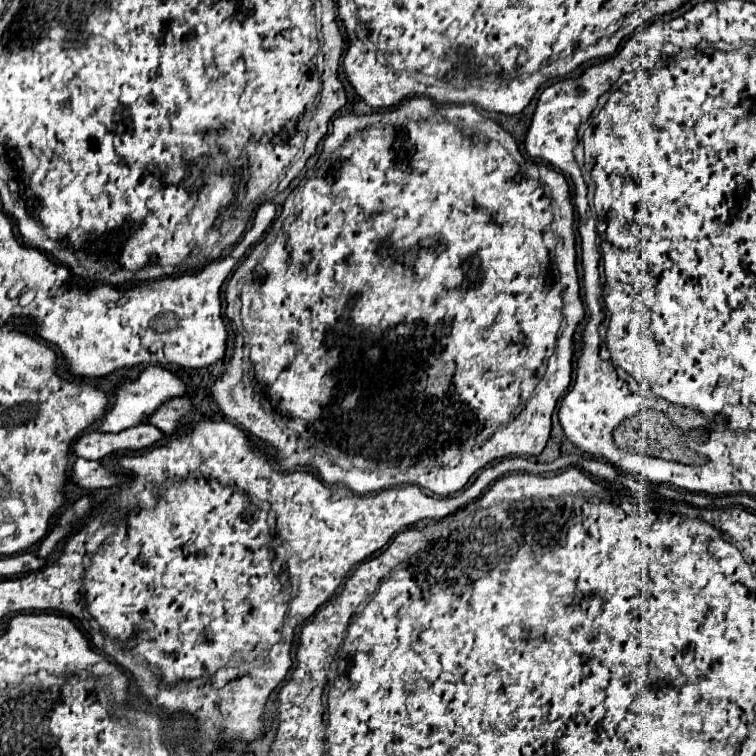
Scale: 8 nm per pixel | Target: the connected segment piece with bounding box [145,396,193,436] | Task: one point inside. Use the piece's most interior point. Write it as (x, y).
(168, 416)

